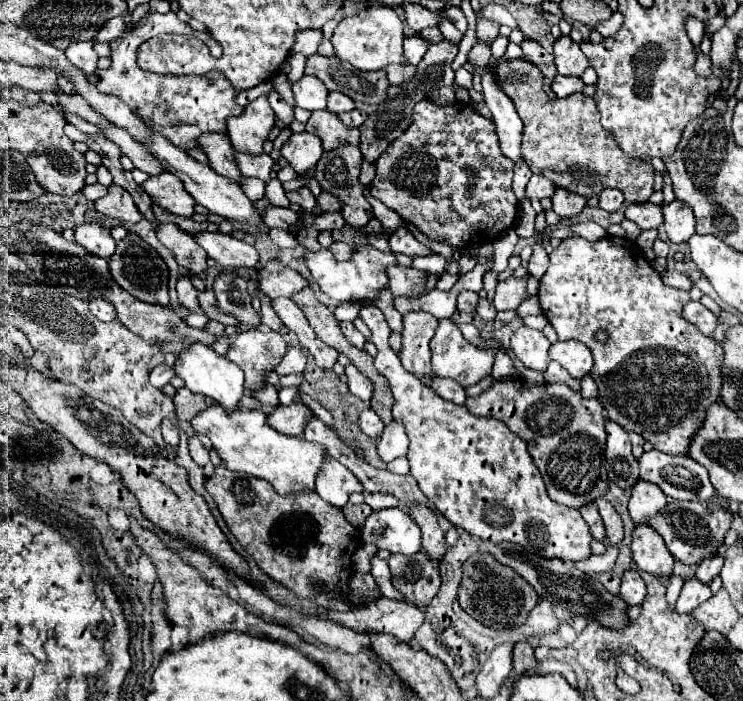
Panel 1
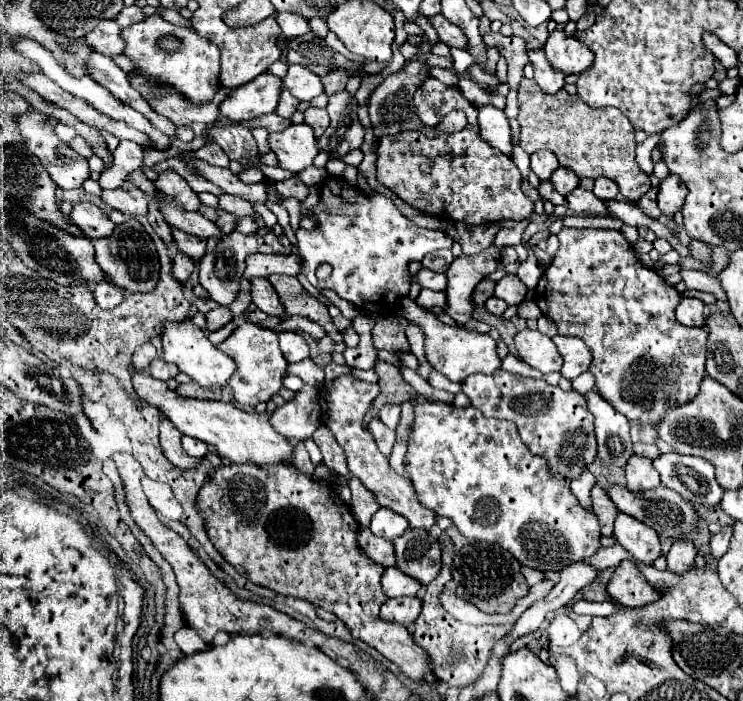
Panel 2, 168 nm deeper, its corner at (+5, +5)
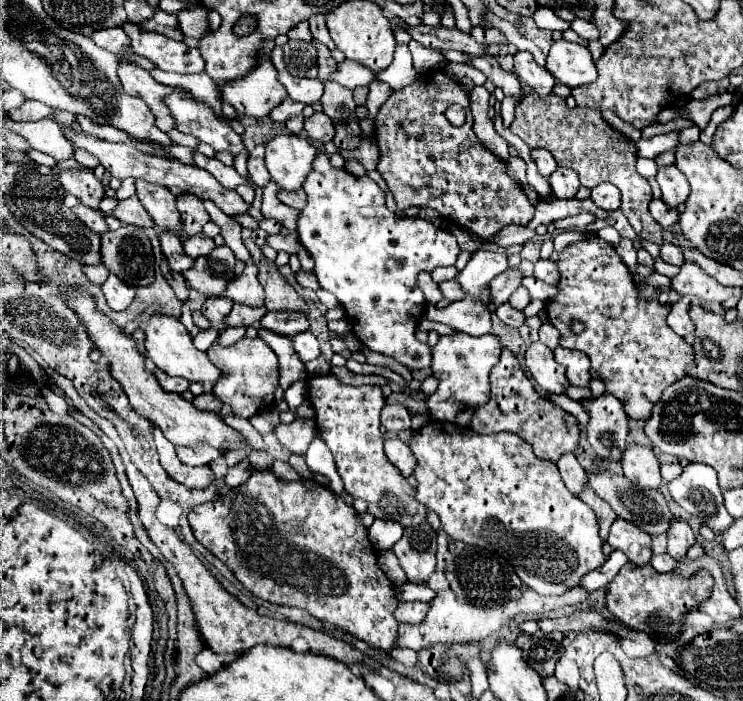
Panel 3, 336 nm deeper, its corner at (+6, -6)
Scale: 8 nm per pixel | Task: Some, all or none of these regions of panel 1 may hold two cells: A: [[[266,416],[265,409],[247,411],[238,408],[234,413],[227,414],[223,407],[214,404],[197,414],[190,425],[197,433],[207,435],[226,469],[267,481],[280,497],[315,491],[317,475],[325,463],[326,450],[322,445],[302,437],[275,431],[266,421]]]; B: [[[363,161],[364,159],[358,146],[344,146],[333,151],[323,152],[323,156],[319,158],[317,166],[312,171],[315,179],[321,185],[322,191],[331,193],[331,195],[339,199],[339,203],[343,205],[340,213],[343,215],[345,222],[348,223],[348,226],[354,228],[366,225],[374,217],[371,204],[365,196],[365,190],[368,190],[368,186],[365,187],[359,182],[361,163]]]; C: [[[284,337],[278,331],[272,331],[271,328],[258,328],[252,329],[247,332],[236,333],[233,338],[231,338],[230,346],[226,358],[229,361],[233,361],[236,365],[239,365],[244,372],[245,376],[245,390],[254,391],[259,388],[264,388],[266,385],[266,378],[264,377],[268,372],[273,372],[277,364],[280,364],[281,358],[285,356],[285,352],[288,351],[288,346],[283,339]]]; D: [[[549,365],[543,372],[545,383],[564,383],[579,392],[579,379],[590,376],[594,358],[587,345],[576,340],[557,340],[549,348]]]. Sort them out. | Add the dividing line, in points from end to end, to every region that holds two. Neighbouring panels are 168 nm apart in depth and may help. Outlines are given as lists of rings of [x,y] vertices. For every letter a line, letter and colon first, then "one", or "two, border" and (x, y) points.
A: one
B: one
C: one
D: two, border (550, 360), (558, 362), (571, 376), (578, 379)

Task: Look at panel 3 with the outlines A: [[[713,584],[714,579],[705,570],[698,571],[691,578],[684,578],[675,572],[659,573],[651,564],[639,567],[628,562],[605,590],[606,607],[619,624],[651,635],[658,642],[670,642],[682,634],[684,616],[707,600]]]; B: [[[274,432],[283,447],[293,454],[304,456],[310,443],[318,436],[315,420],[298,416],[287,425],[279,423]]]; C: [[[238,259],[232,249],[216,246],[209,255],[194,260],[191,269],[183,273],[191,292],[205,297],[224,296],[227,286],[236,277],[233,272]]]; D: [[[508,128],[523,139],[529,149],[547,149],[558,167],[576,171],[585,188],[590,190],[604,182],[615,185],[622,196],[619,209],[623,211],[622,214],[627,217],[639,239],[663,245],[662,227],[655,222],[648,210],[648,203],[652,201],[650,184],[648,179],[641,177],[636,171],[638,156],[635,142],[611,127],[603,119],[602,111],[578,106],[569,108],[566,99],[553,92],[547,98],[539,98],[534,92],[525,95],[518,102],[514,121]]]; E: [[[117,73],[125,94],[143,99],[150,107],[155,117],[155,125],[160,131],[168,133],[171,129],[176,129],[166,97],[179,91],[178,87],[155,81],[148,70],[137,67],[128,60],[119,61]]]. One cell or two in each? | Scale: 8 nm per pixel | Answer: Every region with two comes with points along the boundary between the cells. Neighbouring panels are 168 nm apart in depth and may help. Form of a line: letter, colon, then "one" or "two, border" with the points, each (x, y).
A: one
B: one
C: one
D: one
E: one

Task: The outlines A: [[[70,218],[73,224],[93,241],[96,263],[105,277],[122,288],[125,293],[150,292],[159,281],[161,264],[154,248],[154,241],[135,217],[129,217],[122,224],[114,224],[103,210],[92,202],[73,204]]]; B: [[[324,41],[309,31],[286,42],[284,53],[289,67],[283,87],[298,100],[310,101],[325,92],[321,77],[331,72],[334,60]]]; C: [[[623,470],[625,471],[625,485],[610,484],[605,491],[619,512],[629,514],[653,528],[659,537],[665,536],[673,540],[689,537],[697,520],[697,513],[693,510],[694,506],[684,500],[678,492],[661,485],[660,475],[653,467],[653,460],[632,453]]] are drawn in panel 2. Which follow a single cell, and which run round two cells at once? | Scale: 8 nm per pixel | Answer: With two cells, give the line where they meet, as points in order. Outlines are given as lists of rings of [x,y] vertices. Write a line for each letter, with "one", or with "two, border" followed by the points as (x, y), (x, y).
A: two, border (116, 225), (110, 235), (92, 240)
B: two, border (289, 65), (292, 63), (303, 65), (309, 71), (321, 76)
C: two, border (625, 484), (630, 491), (642, 491), (660, 485)

